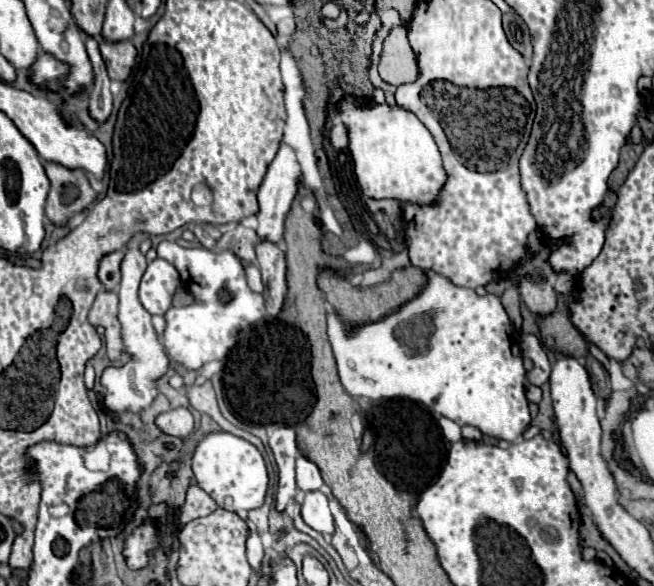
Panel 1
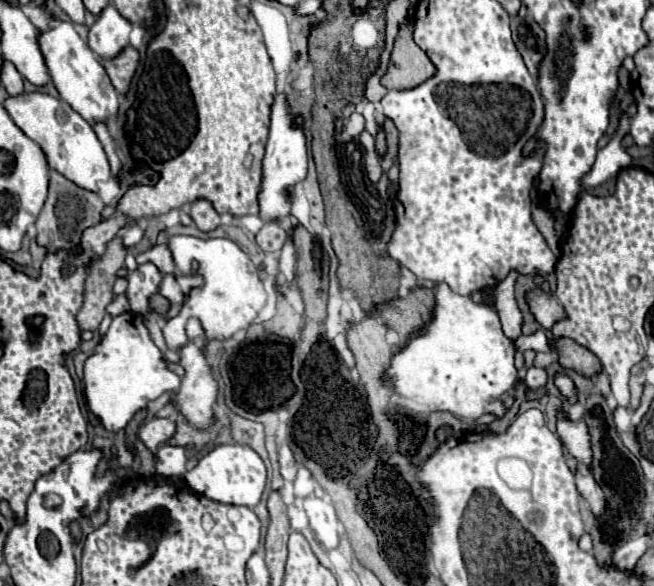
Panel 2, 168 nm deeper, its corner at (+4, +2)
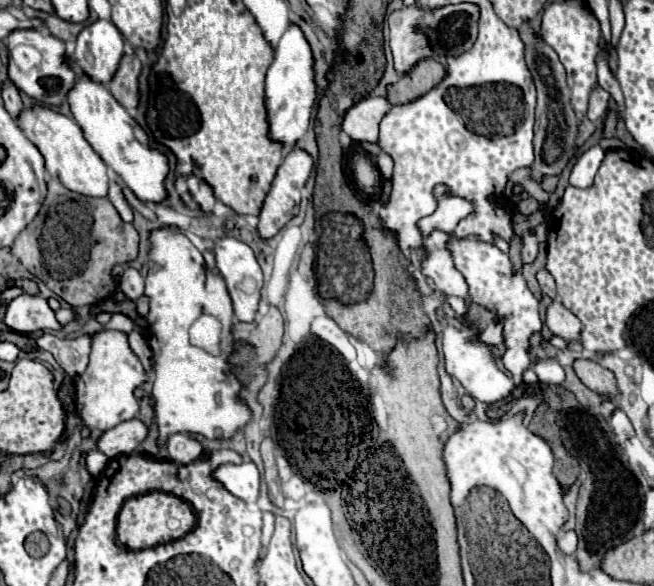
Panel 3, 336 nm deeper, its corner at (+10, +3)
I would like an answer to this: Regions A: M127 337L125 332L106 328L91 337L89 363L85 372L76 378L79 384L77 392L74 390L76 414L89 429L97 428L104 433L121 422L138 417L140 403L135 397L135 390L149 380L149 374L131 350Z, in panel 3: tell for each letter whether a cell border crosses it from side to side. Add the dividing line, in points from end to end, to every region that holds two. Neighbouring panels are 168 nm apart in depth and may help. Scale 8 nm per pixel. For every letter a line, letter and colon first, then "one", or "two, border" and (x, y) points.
A: one

